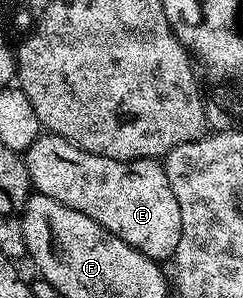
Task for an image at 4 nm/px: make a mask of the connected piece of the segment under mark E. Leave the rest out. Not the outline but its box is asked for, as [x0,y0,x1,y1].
[23,134,182,262]

